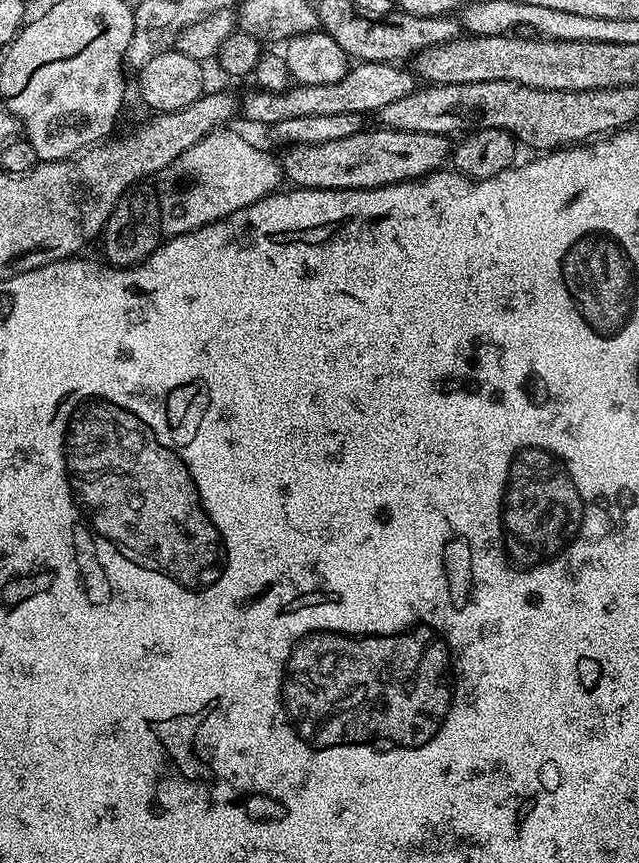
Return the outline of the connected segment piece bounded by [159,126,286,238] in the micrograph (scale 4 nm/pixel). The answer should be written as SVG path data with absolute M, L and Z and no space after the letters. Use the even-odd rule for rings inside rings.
M225 126L211 132L176 160L174 172L189 180L189 184L169 196L159 197L160 231L165 237L190 234L202 226L218 222L234 214L234 210L242 210L272 195L283 185L280 183L285 183L284 169L277 157L275 160L270 153L255 148L246 137L230 129Z

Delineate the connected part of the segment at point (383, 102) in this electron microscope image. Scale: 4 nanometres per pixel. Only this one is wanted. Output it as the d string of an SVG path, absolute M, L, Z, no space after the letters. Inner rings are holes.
M356 62L349 67L348 73L338 82L330 86L306 86L296 84L285 92L262 92L252 90L242 100L242 116L252 124L271 126L286 118L306 118L310 114L354 114L360 116L364 112L378 114L382 106L390 106L390 102L398 102L400 98L412 95L418 87L418 80L407 67L400 64L379 64L378 62Z

